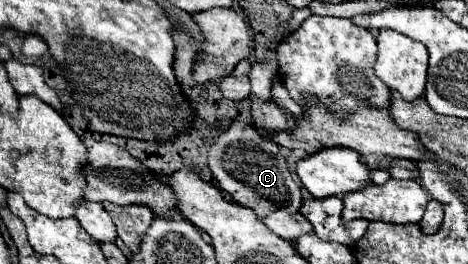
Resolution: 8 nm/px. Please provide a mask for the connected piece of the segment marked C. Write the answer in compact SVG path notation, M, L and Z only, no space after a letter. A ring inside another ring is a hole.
M275 51L265 57L263 63L255 63L251 67L251 95L241 101L243 109L239 111L239 117L231 123L231 127L215 141L215 145L209 149L209 167L219 183L219 189L227 193L237 205L249 207L261 217L261 221L279 237L295 243L297 237L301 235L311 235L311 223L301 215L301 189L293 181L287 161L279 151L279 145L265 139L257 127L253 127L253 117L251 117L251 103L255 99L269 101L271 93L271 79L277 73L277 59Z

